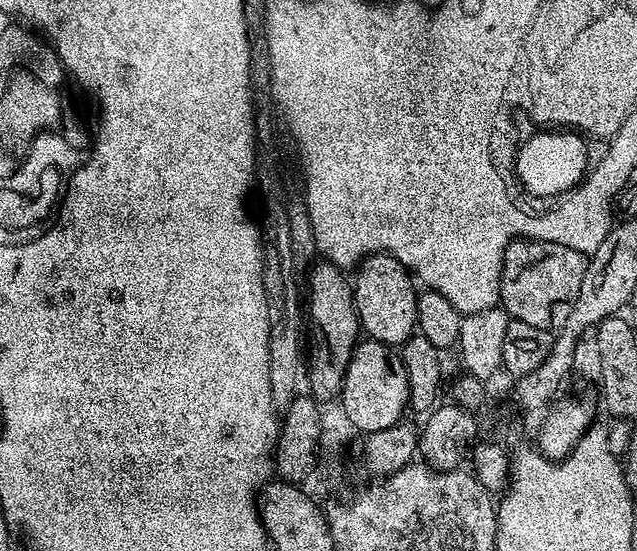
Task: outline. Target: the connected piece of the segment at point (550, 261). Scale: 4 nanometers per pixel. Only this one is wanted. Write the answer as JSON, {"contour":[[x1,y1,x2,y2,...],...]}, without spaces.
{"contour":[[514,240,505,250,501,265,500,305,512,321,556,331,571,313,586,263,586,255,551,240]]}

